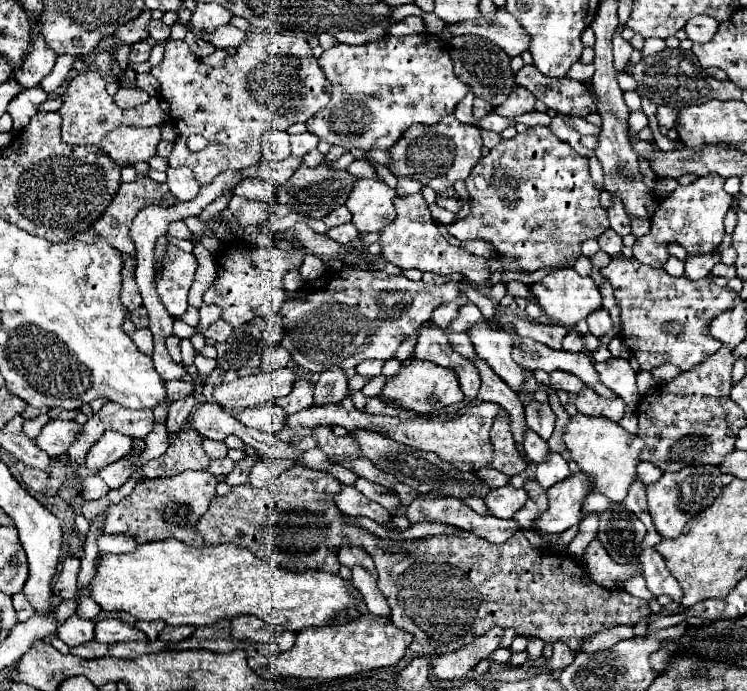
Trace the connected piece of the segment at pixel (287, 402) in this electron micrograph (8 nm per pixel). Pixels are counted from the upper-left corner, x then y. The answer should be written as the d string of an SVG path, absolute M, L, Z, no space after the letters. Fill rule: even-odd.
M300 378L288 396L278 398L278 406L282 406L286 410L286 414L296 414L296 412L306 410L314 404L312 394L314 394L314 384Z

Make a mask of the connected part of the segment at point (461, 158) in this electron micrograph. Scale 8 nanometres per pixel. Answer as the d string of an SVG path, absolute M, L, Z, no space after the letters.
M448 114L438 122L438 126L410 126L402 134L400 142L392 146L388 170L396 178L410 178L420 186L432 188L436 194L446 194L454 198L454 182L466 180L470 170L478 164L482 150L480 128L474 124L462 124L454 114Z

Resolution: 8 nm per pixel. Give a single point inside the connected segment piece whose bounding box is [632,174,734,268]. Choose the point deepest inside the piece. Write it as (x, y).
(692, 216)

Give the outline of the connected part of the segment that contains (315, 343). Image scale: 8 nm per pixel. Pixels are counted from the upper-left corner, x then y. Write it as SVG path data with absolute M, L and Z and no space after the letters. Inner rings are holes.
M360 268L326 272L320 278L304 284L294 296L288 296L278 314L284 316L284 338L280 344L290 350L292 362L302 372L322 372L328 368L356 368L364 360L388 360L396 354L400 344L412 336L432 314L432 310L458 296L454 282L442 286L428 286L422 280L408 280L404 274L390 276L386 272L368 272Z

